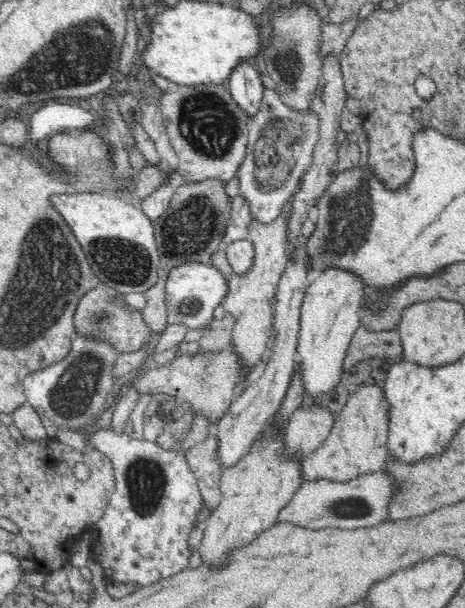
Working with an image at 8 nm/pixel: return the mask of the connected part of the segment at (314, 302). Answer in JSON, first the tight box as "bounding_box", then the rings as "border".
{"bounding_box":[297,268,365,397],"border":[[[329,268],[312,277],[310,285],[306,288],[299,315],[299,338],[297,341],[297,360],[300,363],[301,380],[303,393],[308,397],[322,397],[324,393],[334,391],[341,384],[341,379],[346,376],[346,371],[342,367],[348,345],[352,341],[352,335],[360,327],[359,310],[361,301],[365,295],[365,285],[361,282],[361,277],[351,273],[351,271]]]}

